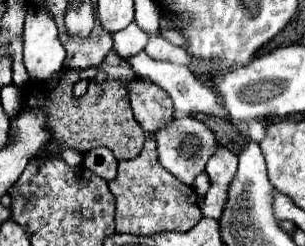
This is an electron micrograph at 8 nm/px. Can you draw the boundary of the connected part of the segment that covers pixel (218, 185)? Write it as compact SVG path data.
M217 145L215 155L207 161L205 173L209 175L209 183L211 187L205 195L205 201L201 205L204 217L211 219L221 219L219 213L219 201L225 201L227 189L237 173L237 155L231 153L229 149Z

